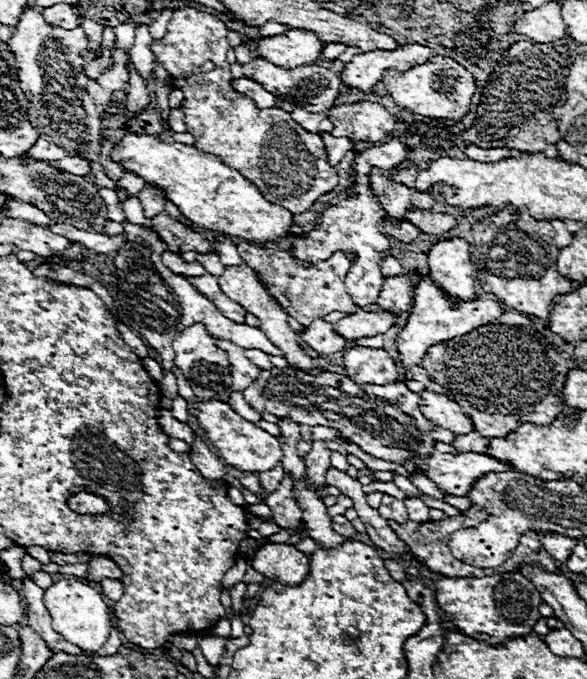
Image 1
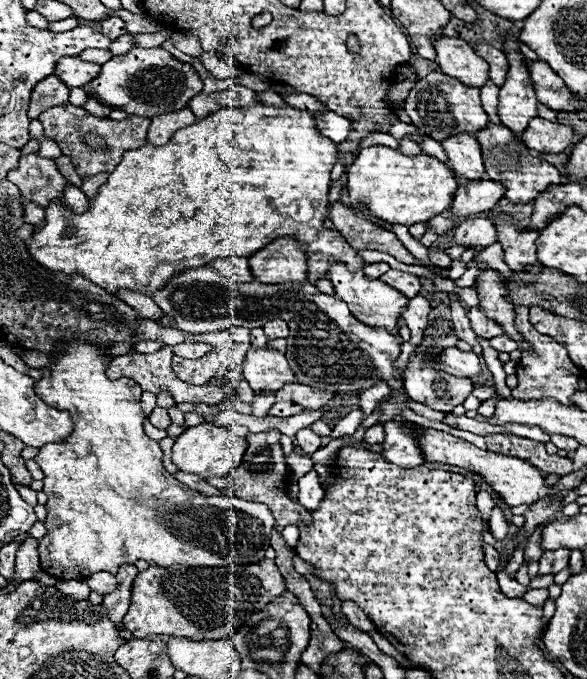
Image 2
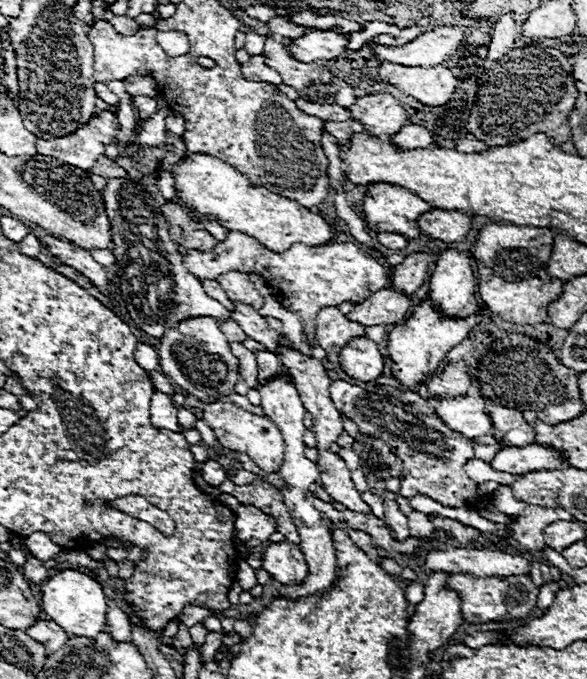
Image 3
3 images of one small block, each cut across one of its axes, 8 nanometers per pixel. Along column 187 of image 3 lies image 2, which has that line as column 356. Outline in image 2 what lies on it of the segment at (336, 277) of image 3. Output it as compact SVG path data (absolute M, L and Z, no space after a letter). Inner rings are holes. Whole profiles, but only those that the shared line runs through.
M256 104L256 106L248 106L248 108L222 108L220 112L208 116L208 118L204 118L192 126L180 128L172 136L172 140L164 146L146 144L138 150L126 150L122 162L110 174L108 182L98 188L98 194L90 200L88 210L84 214L76 214L68 206L62 206L58 202L50 202L50 206L46 208L46 218L44 218L42 228L26 240L26 248L32 254L32 258L36 258L36 262L40 262L40 266L44 266L46 270L64 272L68 276L84 276L90 282L104 288L108 294L116 294L118 290L132 290L132 292L152 296L152 292L164 288L164 284L170 278L174 278L176 274L180 274L188 268L204 268L204 266L208 266L208 262L212 262L216 258L228 258L228 256L246 256L248 258L256 250L260 250L262 246L272 242L274 238L294 236L306 246L306 252L310 256L308 258L308 266L310 266L308 268L308 282L314 284L318 278L328 276L330 262L346 262L350 266L350 270L364 266L364 260L356 254L356 250L352 250L346 244L346 240L340 234L322 226L322 222L328 216L328 200L326 198L328 198L328 190L330 190L330 170L332 170L336 158L338 158L336 144L318 132L314 118L306 110L296 110L290 106L276 108L276 106L264 106L264 104Z

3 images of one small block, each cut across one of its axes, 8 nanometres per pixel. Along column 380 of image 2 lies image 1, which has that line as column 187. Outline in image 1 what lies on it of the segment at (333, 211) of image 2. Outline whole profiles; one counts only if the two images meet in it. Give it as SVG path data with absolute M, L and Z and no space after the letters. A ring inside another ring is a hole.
M166 212L154 216L150 222L150 228L166 242L168 250L174 254L184 254L190 250L198 252L198 254L206 254L212 250L210 242L202 234L192 232L190 228L186 228L178 220L170 218Z

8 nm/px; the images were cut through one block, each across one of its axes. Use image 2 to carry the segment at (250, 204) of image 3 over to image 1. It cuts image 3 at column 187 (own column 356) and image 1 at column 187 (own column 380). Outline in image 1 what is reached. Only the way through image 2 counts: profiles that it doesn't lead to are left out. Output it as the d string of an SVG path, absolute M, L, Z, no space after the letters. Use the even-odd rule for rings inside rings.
M126 134L112 148L110 160L144 178L146 184L162 188L164 196L178 206L182 216L204 230L240 236L250 242L276 242L290 236L290 228L294 226L288 210L266 202L260 190L242 174L226 166L220 158L200 152L194 146L178 142L166 144L148 134Z

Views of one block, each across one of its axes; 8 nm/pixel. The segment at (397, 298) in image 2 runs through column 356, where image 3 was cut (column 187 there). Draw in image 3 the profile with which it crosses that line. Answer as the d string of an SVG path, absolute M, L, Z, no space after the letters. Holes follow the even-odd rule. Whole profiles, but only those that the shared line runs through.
M110 178L106 180L106 190L102 190L102 198L106 202L106 214L112 224L112 242L114 242L114 258L116 258L116 276L120 278L120 292L126 302L126 310L134 324L146 332L148 336L162 338L168 328L178 326L186 318L210 316L218 322L228 320L230 312L214 298L210 298L200 280L184 268L182 256L176 244L170 240L168 222L164 214L158 210L158 202L152 198L144 186L126 178ZM124 242L142 242L150 250L150 262L124 262L116 256L116 248L120 252L120 244L124 250Z

